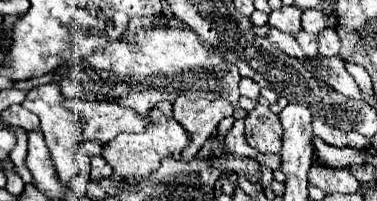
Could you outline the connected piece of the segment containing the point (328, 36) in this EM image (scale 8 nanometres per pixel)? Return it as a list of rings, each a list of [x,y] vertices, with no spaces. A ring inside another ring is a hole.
[[[323,29],[317,35],[317,45],[319,45],[319,55],[337,55],[339,53],[339,39],[335,29]]]

